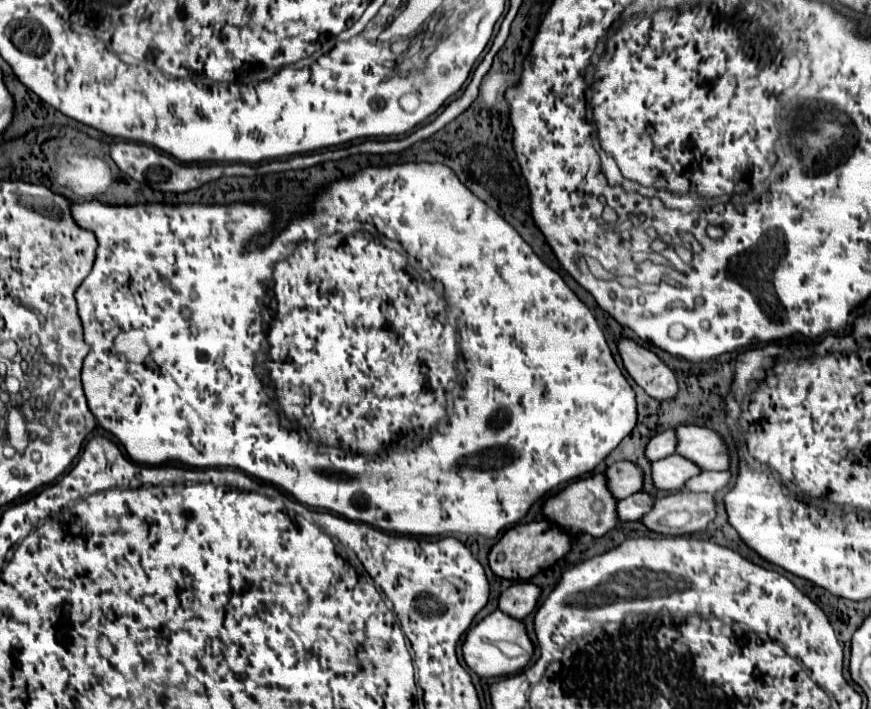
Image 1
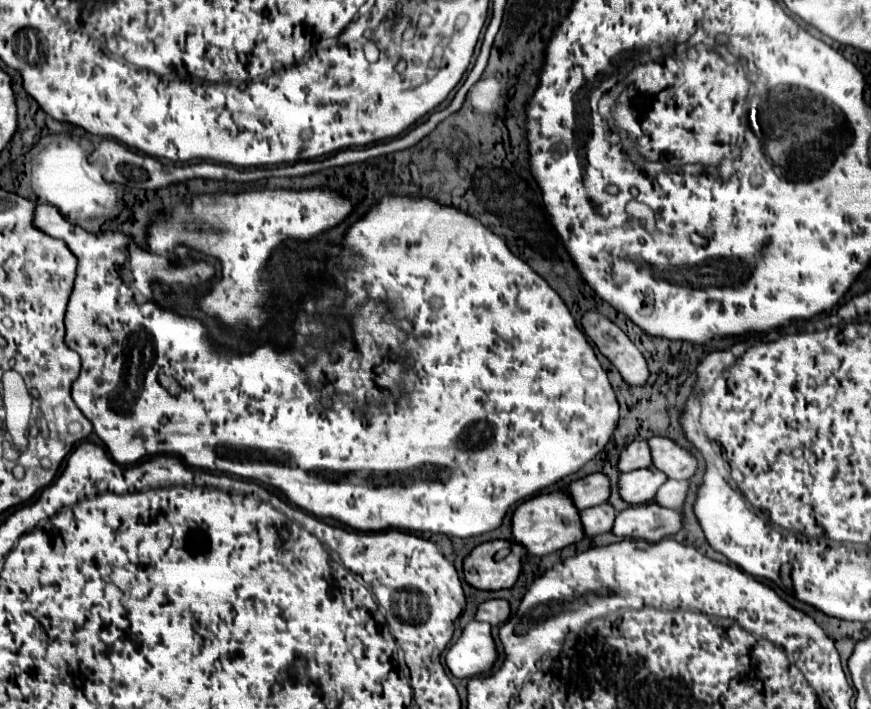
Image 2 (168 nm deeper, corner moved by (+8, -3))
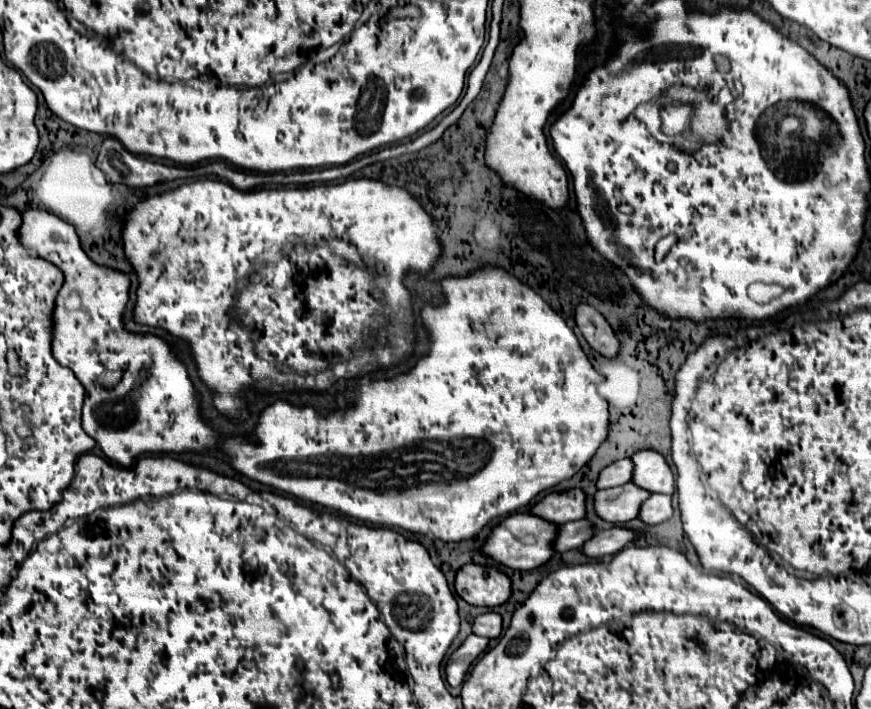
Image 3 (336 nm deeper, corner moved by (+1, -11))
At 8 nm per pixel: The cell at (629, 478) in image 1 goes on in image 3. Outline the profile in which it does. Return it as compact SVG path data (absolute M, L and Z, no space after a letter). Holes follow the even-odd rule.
M573 488L567 492L551 492L545 498L541 498L529 512L551 524L565 524L565 522L581 520L585 516L583 490Z

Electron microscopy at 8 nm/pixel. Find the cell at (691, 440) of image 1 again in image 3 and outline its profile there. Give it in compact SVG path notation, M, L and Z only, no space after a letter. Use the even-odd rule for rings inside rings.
M653 450L635 452L635 454L631 456L631 462L635 464L631 482L635 482L639 488L643 488L643 490L647 490L647 492L659 492L659 494L673 494L673 492L675 492L673 472L671 472L671 468L667 466L667 462L663 460L663 456L661 456L659 452L653 452Z

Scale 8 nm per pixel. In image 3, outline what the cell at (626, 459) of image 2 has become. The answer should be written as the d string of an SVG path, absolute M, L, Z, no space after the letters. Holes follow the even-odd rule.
M627 458L605 466L599 472L599 478L597 478L597 490L615 488L615 486L621 486L621 484L627 484L631 480L631 472L633 472L633 464Z

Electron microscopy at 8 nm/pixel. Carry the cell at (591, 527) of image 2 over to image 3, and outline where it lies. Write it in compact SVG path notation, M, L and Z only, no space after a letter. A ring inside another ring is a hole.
M575 520L559 526L557 538L555 538L555 552L567 552L573 548L581 548L585 540L593 536L593 528L587 520Z

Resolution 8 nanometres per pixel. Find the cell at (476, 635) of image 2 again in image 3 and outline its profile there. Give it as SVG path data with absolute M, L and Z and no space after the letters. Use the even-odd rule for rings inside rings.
M467 636L467 640L449 656L447 664L445 664L445 678L449 682L449 686L461 686L465 680L465 674L469 670L469 666L473 664L473 660L487 648L489 640L483 636Z

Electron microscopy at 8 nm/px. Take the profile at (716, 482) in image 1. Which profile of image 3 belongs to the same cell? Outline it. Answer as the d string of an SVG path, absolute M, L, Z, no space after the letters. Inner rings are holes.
M651 494L651 498L643 500L643 504L639 508L639 520L647 526L661 524L661 522L669 520L671 514L673 514L671 496L665 496L665 494Z

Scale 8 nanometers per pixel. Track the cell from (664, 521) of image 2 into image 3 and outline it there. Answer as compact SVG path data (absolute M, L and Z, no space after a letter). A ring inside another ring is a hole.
M613 526L609 530L597 530L591 540L587 540L581 546L581 552L589 558L605 558L607 554L613 556L617 554L627 542L631 542L637 534L629 528Z

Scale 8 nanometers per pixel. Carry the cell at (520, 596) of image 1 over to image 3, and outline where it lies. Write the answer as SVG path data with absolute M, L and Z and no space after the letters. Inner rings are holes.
M487 612L481 614L473 620L473 634L477 636L485 636L485 638L497 638L501 634L503 626L501 626L501 616L495 612Z

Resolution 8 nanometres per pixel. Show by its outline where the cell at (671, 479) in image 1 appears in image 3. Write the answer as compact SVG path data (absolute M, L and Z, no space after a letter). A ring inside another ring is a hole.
M627 482L617 488L599 490L593 496L595 514L611 524L625 524L639 514L639 504L651 494L643 488L637 488L633 482Z

